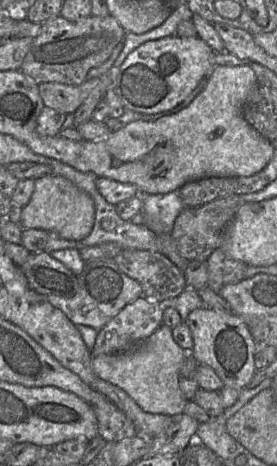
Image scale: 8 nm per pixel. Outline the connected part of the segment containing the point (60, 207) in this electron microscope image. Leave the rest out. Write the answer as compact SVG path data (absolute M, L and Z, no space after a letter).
M54 174L34 180L34 191L29 202L21 208L22 229L41 229L66 240L79 241L87 237L94 226L93 199L70 180Z

